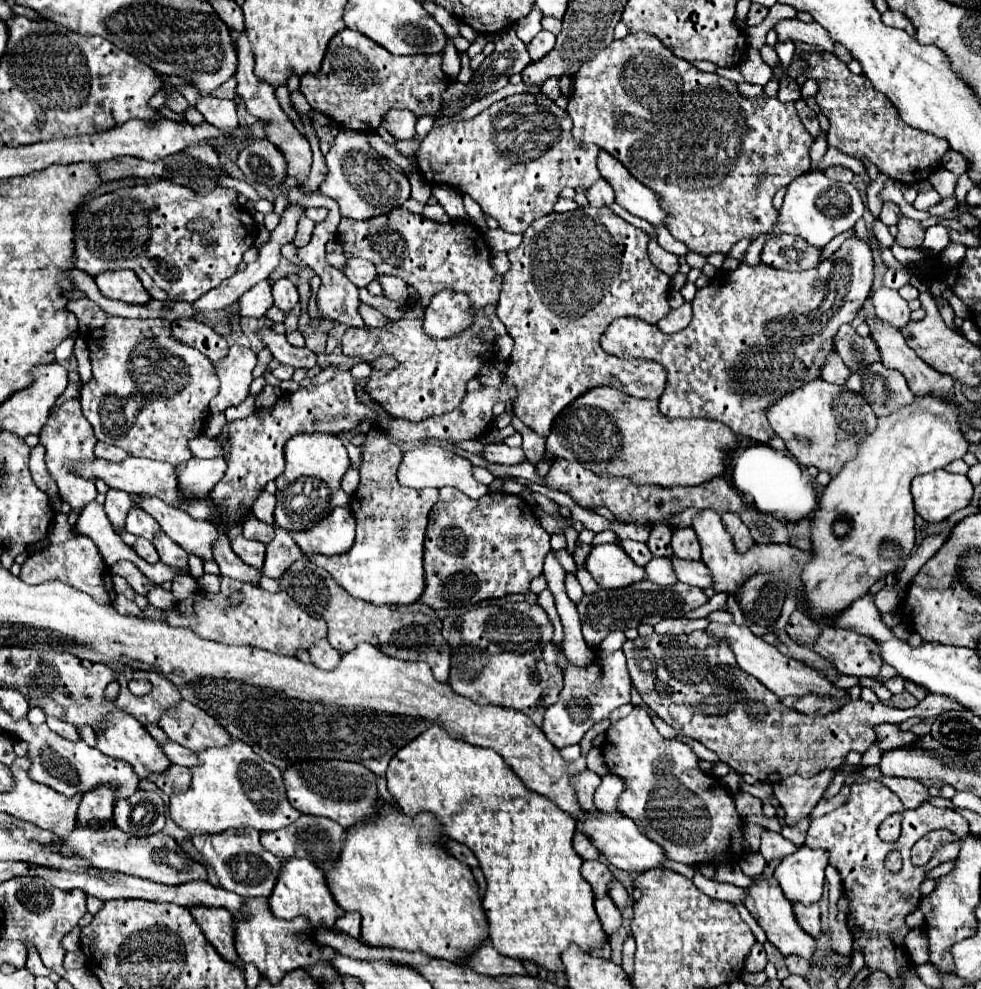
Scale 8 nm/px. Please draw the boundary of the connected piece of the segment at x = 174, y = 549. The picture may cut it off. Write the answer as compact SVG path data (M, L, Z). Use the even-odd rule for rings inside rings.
M165 533L157 535L157 543L153 543L153 545L155 545L155 549L157 549L159 557L161 557L161 563L165 563L165 565L169 565L169 567L173 567L177 571L187 573L189 553L185 549L181 549L177 543L173 543Z

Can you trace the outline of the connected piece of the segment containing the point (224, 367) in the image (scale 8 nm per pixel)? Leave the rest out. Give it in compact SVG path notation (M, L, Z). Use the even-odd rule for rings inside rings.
M233 345L229 355L217 367L217 377L221 381L221 389L217 397L211 401L211 413L223 413L227 407L239 405L249 395L249 385L253 381L253 367L257 363L257 355L241 345Z

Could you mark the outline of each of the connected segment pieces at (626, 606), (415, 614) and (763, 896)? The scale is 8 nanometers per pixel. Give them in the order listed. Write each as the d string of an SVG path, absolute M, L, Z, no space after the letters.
M641 581L635 585L629 585L625 589L615 589L615 591L605 591L599 589L593 595L585 595L581 603L577 605L581 625L583 625L583 637L585 643L595 649L603 637L611 631L625 631L627 627L639 627L641 623L657 625L665 617L683 617L695 607L701 607L709 601L703 589L691 587L687 583L675 583L671 587L661 587L651 581Z
M301 557L285 575L281 577L281 589L285 589L303 611L323 619L329 625L327 639L337 651L347 653L359 643L371 643L383 653L403 661L425 661L433 669L437 681L445 683L451 667L451 651L445 639L441 637L441 621L433 609L413 603L413 605L371 605L361 599L353 599L337 581L315 563L309 563L307 557Z
M755 877L753 883L745 889L745 903L743 903L751 917L759 923L759 927L765 931L767 939L783 953L783 955L801 955L807 961L811 961L813 957L813 947L815 947L815 939L811 935L807 935L805 931L801 931L795 915L793 915L793 905L789 899L785 899L785 895L781 895L781 887L777 887L777 879L773 877Z

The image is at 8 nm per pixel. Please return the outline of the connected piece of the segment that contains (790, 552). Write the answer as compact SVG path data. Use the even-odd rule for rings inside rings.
M705 509L705 511L701 511L699 517L695 517L693 529L695 529L701 549L703 549L703 561L713 575L715 591L725 591L725 593L733 595L737 585L743 583L745 579L749 579L749 575L755 575L757 571L785 571L785 575L791 577L793 565L797 565L797 569L801 571L803 565L811 559L809 551L801 551L797 547L791 547L789 543L785 543L785 545L755 545L751 551L739 555L731 543L731 535L725 531L725 527L721 523L721 515L711 509Z

